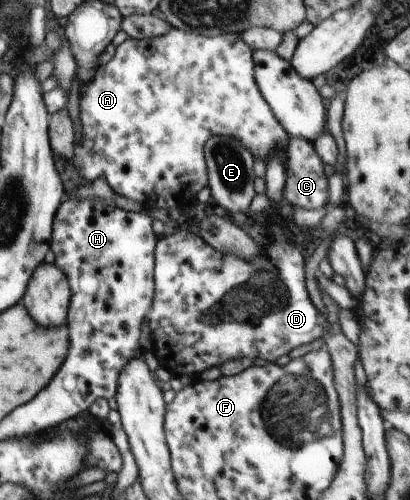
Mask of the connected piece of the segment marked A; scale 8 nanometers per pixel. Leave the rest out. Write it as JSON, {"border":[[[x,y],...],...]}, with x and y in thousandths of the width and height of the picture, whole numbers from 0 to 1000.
{"border":[[[417,54],[405,68],[368,78],[337,80],[312,74],[310,80],[285,92],[273,120],[261,128],[239,130],[229,156],[212,170],[200,170],[193,198],[205,278],[198,288],[183,292],[176,328],[190,340],[200,366],[222,366],[237,356],[254,356],[283,390],[290,388],[317,396],[317,400],[332,400],[354,416],[439,416],[446,420],[478,400],[478,388],[493,376],[507,374],[507,338],[495,296],[515,272],[580,278],[580,284],[588,284],[622,316],[639,316],[646,326],[678,296],[693,298],[693,336],[698,332],[698,296],[712,274],[685,252],[659,210],[644,200],[624,168],[617,100],[590,80],[583,68],[551,66],[505,74],[480,64],[441,62]]]}

